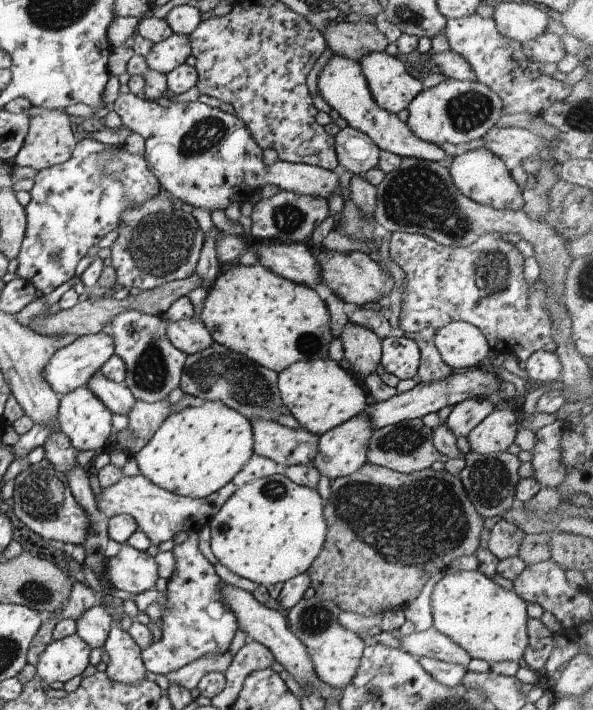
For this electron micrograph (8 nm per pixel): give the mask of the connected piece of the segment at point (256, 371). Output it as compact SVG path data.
M212 341L212 346L202 352L189 354L184 364L184 372L182 372L180 389L184 394L196 397L201 401L222 400L226 406L241 412L249 421L251 420L268 420L268 422L278 422L282 413L279 408L284 406L282 398L279 396L277 386L278 373L259 364L252 363L243 354L231 351L226 346Z

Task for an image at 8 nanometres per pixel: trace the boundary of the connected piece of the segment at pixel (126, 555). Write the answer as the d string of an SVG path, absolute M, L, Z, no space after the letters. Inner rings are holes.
M124 542L118 554L108 558L108 562L105 562L104 578L109 579L117 590L140 594L155 588L158 566L146 551Z

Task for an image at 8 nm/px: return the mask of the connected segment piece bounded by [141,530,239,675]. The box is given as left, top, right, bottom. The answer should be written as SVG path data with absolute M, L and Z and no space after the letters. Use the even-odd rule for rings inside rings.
M198 531L178 532L172 538L172 553L176 560L175 569L168 578L168 607L161 617L162 637L150 648L142 649L145 669L154 674L170 674L183 666L196 662L200 656L218 654L228 650L236 630L236 614L222 600L220 588L224 581L216 574L213 560L205 545L206 535Z

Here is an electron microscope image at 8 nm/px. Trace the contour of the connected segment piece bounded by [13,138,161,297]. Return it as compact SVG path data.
M92 138L79 140L76 143L70 160L67 160L64 164L54 165L39 170L34 180L34 187L29 191L31 194L31 200L29 204L25 206L27 220L25 239L22 242L20 252L13 265L13 270L18 278L22 278L22 280L26 280L26 282L30 282L30 284L34 286L34 290L36 290L36 294L39 297L46 296L46 294L54 292L58 286L61 286L64 282L68 282L68 280L74 277L74 272L76 272L78 262L88 254L88 250L90 250L92 246L96 246L98 242L108 234L108 232L112 232L112 230L118 228L119 221L122 218L122 212L126 212L126 208L132 208L134 204L144 204L146 200L153 199L154 196L159 194L161 187L160 181L156 176L154 176L152 170L150 170L146 159L140 156L140 154L132 154L132 152L128 152L124 146L122 147L122 150L112 150L110 145L108 145L108 150L106 150L106 145L104 143L92 140Z

